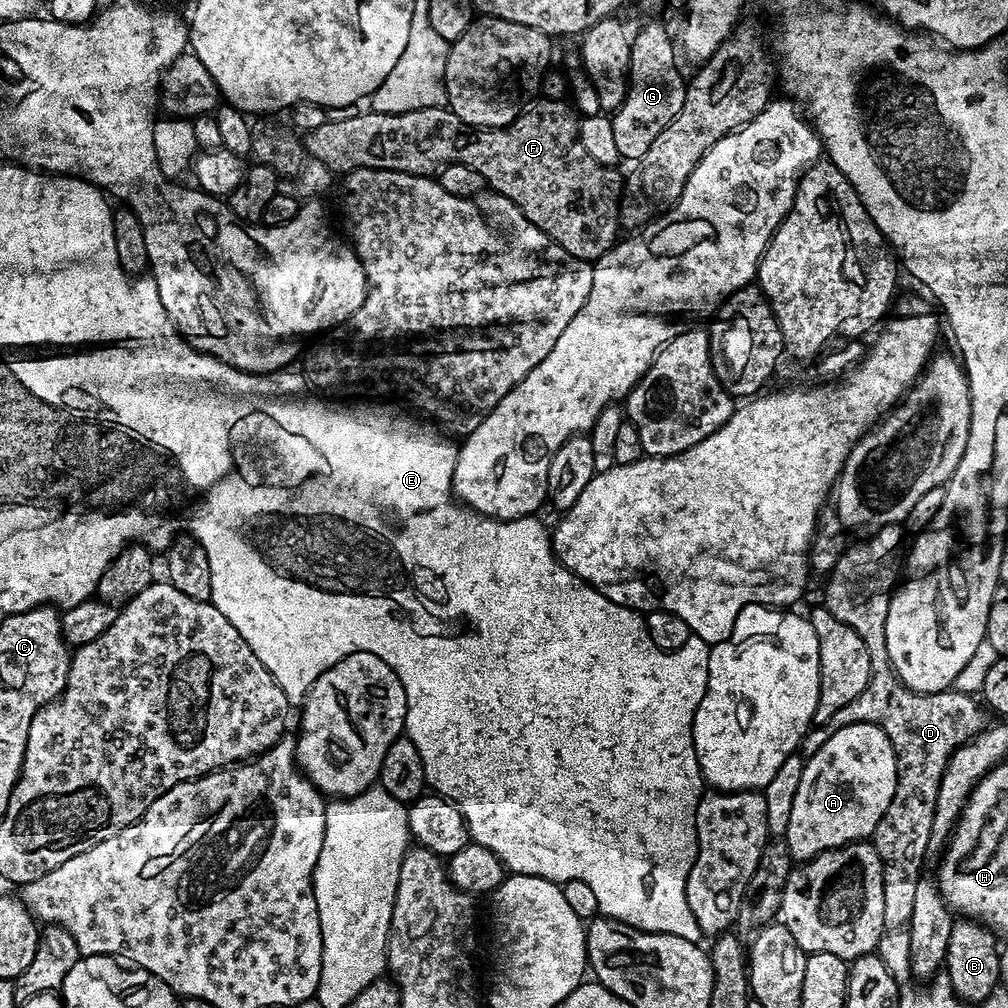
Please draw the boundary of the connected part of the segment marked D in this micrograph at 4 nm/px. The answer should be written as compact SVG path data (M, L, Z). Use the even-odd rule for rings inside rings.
M891 524L882 526L882 530L870 536L857 539L857 544L849 543L840 553L832 571L827 573L828 585L824 588L823 607L828 608L830 614L838 618L838 622L846 622L846 626L850 626L850 630L862 638L870 654L870 682L866 682L866 690L862 690L854 702L842 706L834 718L825 724L816 724L809 730L799 747L805 757L813 756L826 742L826 738L847 724L878 726L886 738L890 738L890 746L894 746L894 798L890 806L886 806L886 814L882 814L882 822L878 822L876 833L870 837L884 867L882 918L888 930L903 929L914 911L914 894L922 878L923 872L920 871L924 868L924 855L930 852L928 843L934 826L934 810L942 774L954 750L958 750L968 740L973 740L986 727L985 709L975 695L955 690L931 694L911 692L892 669L890 654L886 654L886 614L902 572L902 549L905 547L903 531L905 529L900 524Z

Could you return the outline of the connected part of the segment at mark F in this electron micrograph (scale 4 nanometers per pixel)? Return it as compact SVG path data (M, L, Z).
M538 99L532 109L521 111L514 122L505 128L474 128L462 122L451 108L423 108L390 114L375 110L362 110L356 118L342 122L327 121L318 130L303 137L305 153L312 156L324 168L347 174L359 168L394 170L415 176L428 176L445 164L470 166L482 174L485 185L500 196L510 198L518 210L538 230L542 230L558 246L579 260L595 262L617 243L620 227L620 196L624 193L624 181L615 167L600 165L583 149L579 140L578 116L563 99Z

